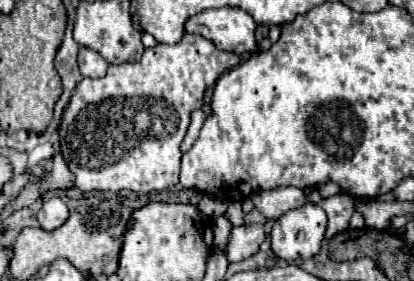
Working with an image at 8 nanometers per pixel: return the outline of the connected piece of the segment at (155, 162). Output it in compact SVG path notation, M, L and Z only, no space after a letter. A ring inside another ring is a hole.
M186 33L182 43L146 49L136 63L110 65L102 79L82 79L62 115L58 129L60 151L74 173L74 187L80 191L120 191L130 189L138 193L164 191L178 183L180 173L180 143L190 125L190 111L202 107L204 91L214 87L216 79L240 63L238 55L218 51L214 43L202 39L202 35Z

